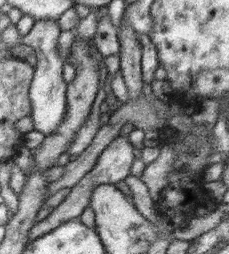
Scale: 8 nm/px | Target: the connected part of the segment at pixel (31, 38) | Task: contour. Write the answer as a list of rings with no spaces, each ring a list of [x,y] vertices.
[[[52,19],[35,22],[28,34],[21,37],[19,44],[33,47],[36,53],[37,64],[34,67],[34,76],[30,86],[29,98],[31,104],[31,118],[34,130],[40,131],[45,136],[55,133],[59,125],[63,125],[63,119],[67,115],[66,83],[63,81],[63,66],[65,64],[57,50],[57,38],[61,30],[58,22]]]

